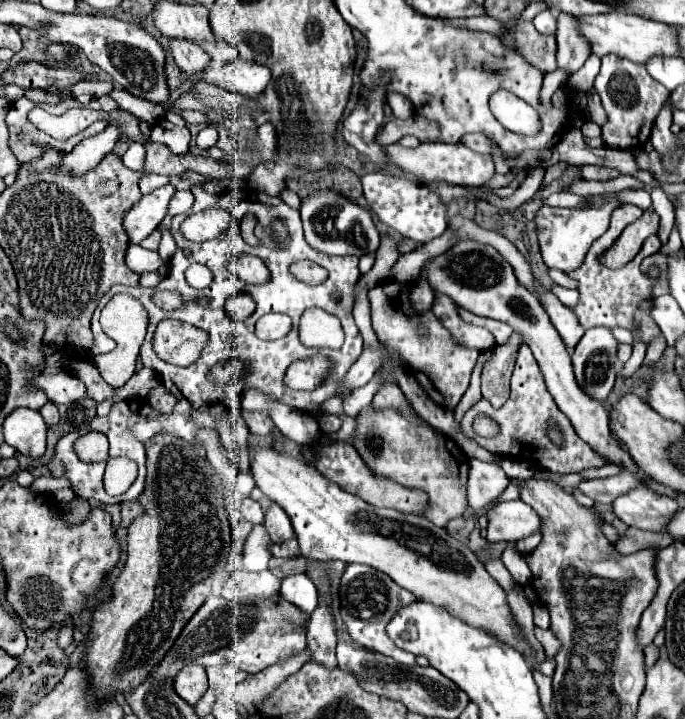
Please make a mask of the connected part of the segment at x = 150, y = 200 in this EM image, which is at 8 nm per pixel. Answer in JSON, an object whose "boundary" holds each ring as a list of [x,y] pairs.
{"boundary":[[[167,184],[157,188],[155,192],[143,196],[127,214],[125,214],[125,230],[129,234],[129,240],[133,244],[139,244],[143,238],[147,238],[167,216],[169,202],[175,194],[175,186]]]}

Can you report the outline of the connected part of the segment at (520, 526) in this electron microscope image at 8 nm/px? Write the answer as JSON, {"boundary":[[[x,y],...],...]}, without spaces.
{"boundary":[[[523,500],[503,502],[487,508],[489,516],[489,542],[511,540],[517,542],[531,534],[541,532],[541,518]]]}

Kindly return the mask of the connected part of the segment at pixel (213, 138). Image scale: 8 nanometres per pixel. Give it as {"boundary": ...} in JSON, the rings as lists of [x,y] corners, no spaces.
{"boundary":[[[203,126],[201,132],[199,132],[199,136],[197,136],[199,150],[209,150],[211,146],[217,144],[217,138],[219,136],[217,136],[217,130],[213,126]]]}

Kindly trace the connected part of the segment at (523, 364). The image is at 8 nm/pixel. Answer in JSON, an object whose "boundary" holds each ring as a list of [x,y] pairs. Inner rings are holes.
{"boundary":[[[519,346],[519,354],[517,354],[517,362],[513,368],[513,376],[511,376],[511,396],[509,400],[499,408],[491,408],[487,404],[485,398],[481,398],[475,406],[471,406],[463,420],[461,420],[461,430],[463,434],[477,442],[479,446],[487,448],[493,454],[506,457],[521,457],[522,460],[529,460],[535,466],[553,472],[557,476],[565,476],[571,472],[581,472],[581,470],[589,470],[589,468],[599,468],[609,464],[609,460],[599,454],[597,450],[593,450],[587,442],[583,442],[574,428],[571,428],[571,422],[567,420],[567,416],[555,406],[555,400],[551,398],[543,374],[529,350],[529,346]],[[477,414],[489,414],[495,422],[499,425],[499,436],[497,438],[483,438],[475,434],[473,430],[473,420],[477,418]],[[551,426],[558,426],[564,438],[563,448],[557,448],[551,444],[551,440],[547,438],[547,430]]]}

